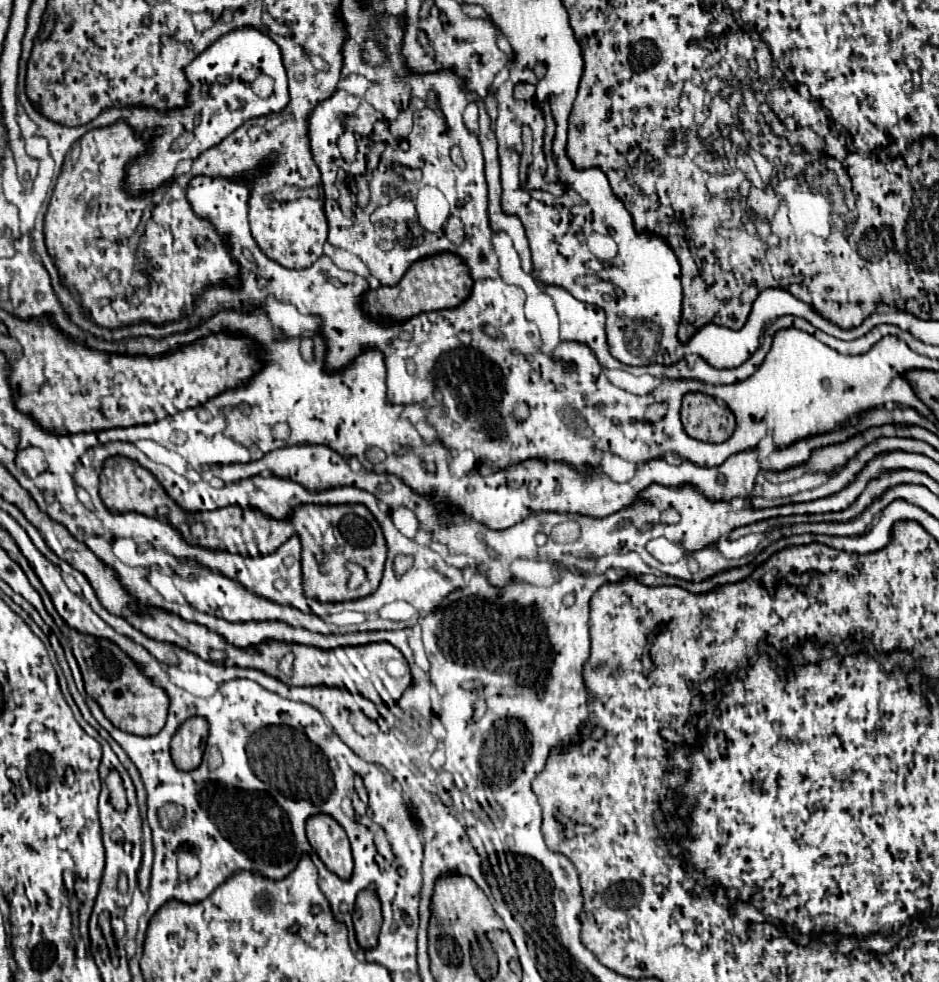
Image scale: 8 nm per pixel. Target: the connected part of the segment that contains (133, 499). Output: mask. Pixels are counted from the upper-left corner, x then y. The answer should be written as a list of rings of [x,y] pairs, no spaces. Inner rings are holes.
[[[109,457],[103,463],[103,471],[99,475],[101,487],[99,487],[99,495],[103,499],[103,503],[113,509],[115,513],[125,513],[125,511],[137,511],[137,513],[145,513],[149,517],[157,515],[157,507],[159,505],[167,505],[169,501],[173,501],[165,489],[161,487],[161,483],[155,479],[155,475],[151,471],[147,471],[145,467],[141,467],[137,461],[129,461],[127,457]]]

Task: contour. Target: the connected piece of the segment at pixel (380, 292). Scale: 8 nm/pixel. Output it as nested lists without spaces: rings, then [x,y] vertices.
[[[437,253],[415,261],[403,279],[395,287],[379,287],[365,295],[365,309],[373,315],[385,315],[397,321],[405,321],[423,311],[437,311],[437,309],[453,309],[459,307],[471,295],[473,279],[461,257],[455,253]]]

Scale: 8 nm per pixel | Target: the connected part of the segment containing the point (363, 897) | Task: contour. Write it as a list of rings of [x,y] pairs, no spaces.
[[[363,889],[357,893],[353,925],[355,925],[357,941],[363,949],[371,949],[377,945],[377,935],[381,929],[381,903],[375,891]]]

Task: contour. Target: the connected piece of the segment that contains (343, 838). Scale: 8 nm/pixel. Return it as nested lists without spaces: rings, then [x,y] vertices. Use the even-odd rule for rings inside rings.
[[[317,813],[307,819],[307,839],[321,861],[337,873],[349,879],[353,873],[353,857],[345,829],[329,815]]]

